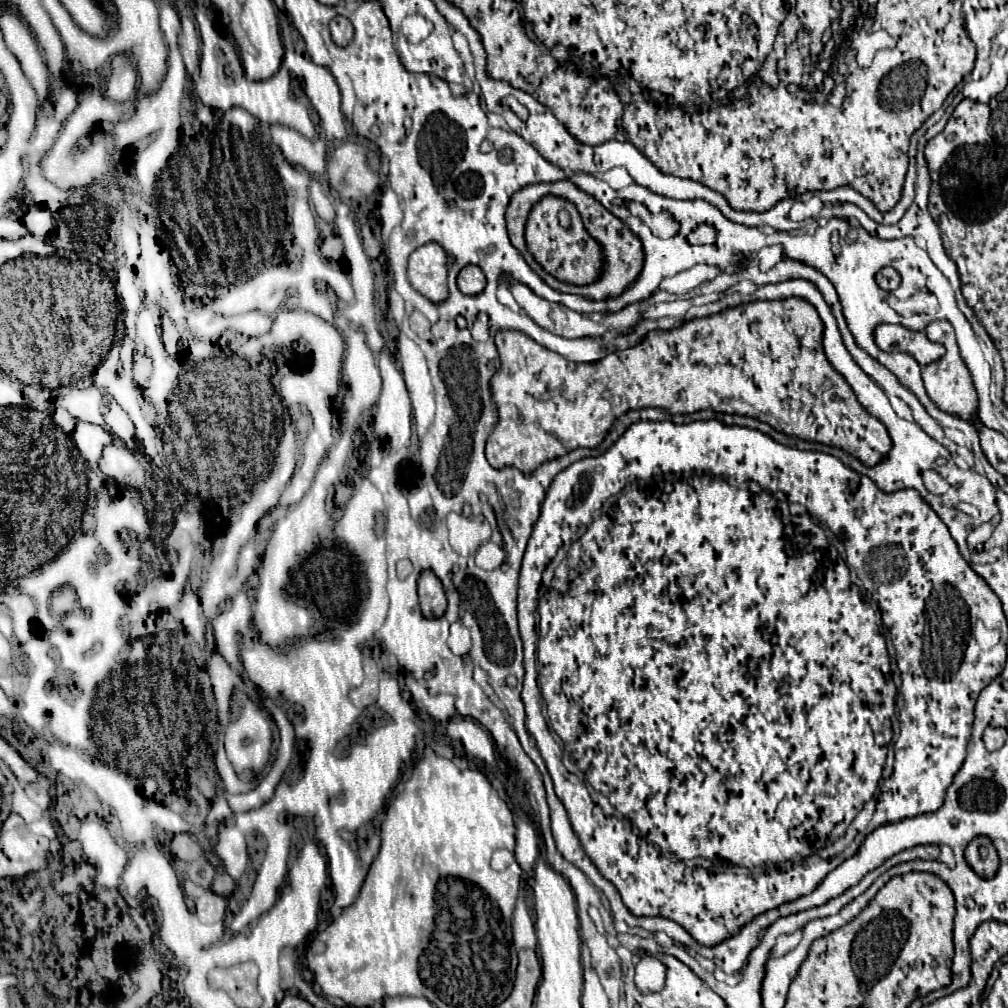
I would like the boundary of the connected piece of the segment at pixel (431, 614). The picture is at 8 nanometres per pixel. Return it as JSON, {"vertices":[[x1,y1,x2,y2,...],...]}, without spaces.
{"vertices":[[424,571,418,581,418,595,422,615,426,619,438,619,446,611,446,593,442,589,440,579,432,571]]}

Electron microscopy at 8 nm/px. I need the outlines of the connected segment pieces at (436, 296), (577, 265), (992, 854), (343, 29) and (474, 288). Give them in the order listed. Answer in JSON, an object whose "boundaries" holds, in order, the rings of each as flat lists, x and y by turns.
{"boundaries":[[[428,243,410,255,408,281,432,303,442,303,448,297,448,257,438,243]],[[544,197,534,205,526,223,526,245,534,259,558,281,572,285,590,285,598,281,604,269,604,255,600,243,588,235,582,225,578,209,560,197]],[[976,837,968,843,964,857,968,861,968,865,984,879,990,879,996,875,998,871,998,853,992,845,992,841,988,837]],[[334,17,330,21,330,33,332,33,332,41,338,45,338,47,346,47,352,37,354,37,354,27,352,23,346,19,346,17]],[[468,265,460,271,458,275,458,287,464,295,478,295,484,291,484,285,486,285,486,277,484,273,480,271,480,267,476,265]]]}

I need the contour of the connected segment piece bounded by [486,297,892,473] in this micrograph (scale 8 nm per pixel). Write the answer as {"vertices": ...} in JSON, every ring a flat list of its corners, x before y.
{"vertices":[[798,297,754,301,718,315,686,321,672,331,652,331,642,345,606,355,592,365,566,361,562,355,548,351,518,331,502,331,496,335,502,367,492,379,492,397,498,405,500,421,488,437,486,459,498,469,514,465,516,469,530,473,544,461,564,455,564,451,598,447,614,419,628,409,662,407,672,415,694,413,700,409,750,415,786,435,834,445,848,451,864,465,876,465,892,447,888,431,858,403,850,385,824,357,822,331,824,325,816,309]]}

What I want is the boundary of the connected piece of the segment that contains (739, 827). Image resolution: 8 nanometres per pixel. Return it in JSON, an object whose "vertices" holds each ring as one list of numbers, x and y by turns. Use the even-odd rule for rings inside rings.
{"vertices":[[708,419,708,421,692,421,692,423,684,423,684,425,676,425,676,423,672,423,672,421,636,421,636,423,632,423,632,425,630,425,630,427,628,427,628,429,626,429,626,431,624,431,624,433,622,433,622,435,620,435,620,437,618,437,618,439,616,439,616,443,614,443,614,445,612,445,612,447,610,447,610,449,608,449,608,451,604,451,604,453,602,453,602,455,598,455,598,457,584,457,584,459,580,459,580,461,574,461,574,463,572,463,572,465,570,465,570,467,566,467,566,469,564,469,564,471,560,471,560,473,558,473,558,475,556,475,556,477,554,477,554,479,552,479,552,483,550,483,550,487,548,487,548,491,546,491,546,497,544,497,544,501,542,501,542,505,540,505,540,517,538,517,538,521,536,521,536,523,534,523,534,527,532,527,532,535,530,535,530,539,528,539,528,547,526,547,526,553,524,553,524,559,522,559,522,569,520,569,520,587,518,587,518,625,520,625,520,637,522,637,522,643,524,643,524,669,526,669,526,677,524,677,524,689,522,689,522,701,524,701,524,707,526,707,526,729,528,729,528,733,530,733,530,735,532,735,532,737,534,737,534,741,536,741,536,747,538,747,538,751,540,751,540,755,542,755,542,759,544,759,544,763,546,763,546,769,548,769,548,773,550,773,550,777,552,777,552,781,554,781,554,791,556,791,556,795,558,795,558,797,560,797,560,801,562,801,562,805,564,805,564,809,566,809,566,813,568,813,568,819,570,819,570,821,572,821,572,829,574,829,574,833,576,833,576,837,578,837,578,839,580,839,580,843,582,843,582,845,584,845,584,851,586,851,586,853,588,853,588,857,590,857,590,859,592,859,592,863,594,863,594,865,596,865,596,867,598,867,598,869,600,869,600,873,602,873,602,877,608,877,608,881,612,881,612,885,616,885,616,889,618,889,618,893,620,893,620,897,622,897,622,901,624,901,624,905,628,905,628,909,630,909,630,913,632,913,632,915,636,915,636,917,656,917,656,915,658,915,658,917,668,917,668,919,672,919,672,921,676,921,676,923,678,923,678,925,682,925,682,927,684,927,684,929,688,929,688,933,692,933,692,937,694,937,694,939,696,939,696,941,700,941,700,945,704,945,704,947,714,947,714,945,718,945,718,943,722,943,722,941,726,941,726,939,730,939,730,937,732,937,732,935,736,935,736,933,738,933,738,931,740,931,740,929,742,929,742,927,744,927,744,925,748,925,748,921,754,921,754,919,756,919,756,917,758,917,758,915,760,915,760,913,766,913,766,911,768,911,768,909,776,909,776,907,780,907,780,905,784,905,784,903,790,903,790,901,796,901,796,899,798,899,798,897,802,897,802,895,808,895,808,893,812,893,812,891,814,891,814,889,816,889,816,887,818,887,818,885,820,885,820,881,822,881,822,879,824,879,824,877,826,877,826,875,828,875,828,873,830,873,830,871,832,871,832,869,834,869,834,867,836,867,836,865,838,865,838,863,840,863,840,861,844,861,844,860,846,860,846,859,848,859,848,858,850,858,850,857,852,857,852,856,853,856,853,855,854,855,854,854,855,854,855,853,856,853,856,852,857,852,857,850,858,850,858,848,859,848,859,847,860,847,860,845,861,845,861,843,862,843,862,842,863,842,863,840,864,840,864,838,865,838,865,837,866,837,866,835,868,835,868,834,869,834,869,833,871,833,871,832,872,832,872,831,873,831,873,830,874,830,874,829,876,829,876,828,878,828,878,827,880,827,880,826,882,826,882,825,885,825,885,824,887,824,887,823,894,823,894,821,900,821,900,819,906,819,906,817,916,817,916,815,922,815,922,813,930,813,930,811,938,811,938,809,940,809,940,807,942,807,942,803,944,803,944,797,946,797,946,789,948,789,948,787,950,787,950,783,952,783,952,779,954,779,954,775,956,775,956,773,958,773,958,769,960,769,960,765,962,765,962,763,964,763,964,759,966,759,966,743,968,743,968,739,970,739,970,733,972,733,972,721,974,721,974,705,976,705,976,699,978,699,978,695,980,695,980,691,982,691,982,689,984,689,984,687,986,687,986,685,988,685,988,683,990,683,990,681,992,681,992,679,996,679,996,677,998,677,998,675,1000,675,1000,673,1002,673,1002,669,1004,669,1004,663,1006,663,1006,641,1004,641,1004,639,1002,639,1002,641,1000,641,1000,643,998,643,998,645,996,645,996,647,992,647,992,649,990,649,990,651,982,651,982,649,980,649,980,647,978,647,978,643,976,643,976,639,974,639,974,631,972,631,972,629,974,629,974,625,976,625,976,621,978,621,978,619,984,619,984,617,1004,617,1004,613,1002,613,1002,611,1000,611,1000,609,1002,609,1002,605,1000,605,1000,599,998,599,998,597,996,597,996,593,994,593,994,591,992,591,992,589,990,589,990,587,988,587,988,583,986,583,986,581,984,581,984,579,982,579,982,577,980,577,980,575,978,575,978,573,976,573,976,571,972,571,972,567,970,567,970,565,968,565,968,563,966,563,966,561,964,561,964,557,962,557,962,555,960,555,960,551,958,551,958,545,956,545,956,541,952,541,952,537,950,537,950,533,948,533,948,527,946,527,946,525,944,525,944,523,942,523,942,521,940,521,940,517,938,517,938,515,936,515,936,513,934,513,934,509,932,509,932,507,930,507,930,505,928,505,928,503,926,503,926,501,924,501,924,499,922,499,922,497,920,497,920,493,916,493,916,489,900,489,900,491,896,491,896,493,884,493,884,491,882,491,882,489,878,489,878,485,876,485,876,483,874,483,874,481,872,481,872,479,870,479,870,477,864,477,864,475,860,475,860,473,856,473,856,471,854,471,854,469,848,469,848,467,846,467,846,465,844,465,844,463,842,463,842,461,840,461,840,459,836,459,836,457,832,457,832,455,828,455,828,453,822,453,822,451,800,451,800,449,794,449,794,447,786,447,786,445,780,445,780,443,776,443,776,441,774,441,774,439,772,439,772,437,768,437,768,435,764,435,764,433,760,433,760,431,756,431,756,429,748,429,748,427,740,427,740,425,726,425,726,423,722,423,722,421,716,421,716,419],[696,471,698,471,698,473,708,473,708,475,712,475,712,477,720,477,720,479,722,479,722,477,728,477,728,475,734,475,734,477,736,477,736,479,738,479,738,481,750,481,750,479,752,479,752,481,751,481,751,482,750,482,750,483,760,483,760,487,766,487,766,489,768,489,768,491,778,491,778,489,780,489,780,491,784,491,784,493,786,493,786,495,788,495,788,499,792,499,792,501,796,501,796,503,790,503,790,504,789,504,789,509,788,509,788,503,784,503,784,501,782,501,782,503,780,503,780,497,781,497,781,492,779,492,779,495,776,495,776,497,772,497,772,501,768,501,768,497,764,497,764,493,752,493,752,490,751,490,751,489,750,489,750,487,749,487,749,488,748,488,748,489,740,489,740,485,728,485,728,481,708,481,708,477,696,477],[610,495,616,495,616,496,613,496,613,497,611,497,611,498,610,498,610,500,609,500,609,502,610,502,610,504,612,504,612,505,611,505,611,506,612,506,612,507,610,507,610,509,608,509,608,511,606,511,606,510,605,510,605,509,604,509,604,510,600,510,600,511,598,511,598,514,599,514,599,516,600,516,600,517,598,517,598,519,594,519,594,511,596,511,596,509,600,509,600,507,602,507,602,503,604,503,604,501,606,501,606,499,608,499,608,497,610,497],[806,509,808,509,808,511,810,511,810,515,812,515,812,517,814,517,814,519,816,519,816,521,820,521,820,525,822,525,822,527,828,527,828,529,830,529,830,531,832,531,832,533,836,533,836,535,838,535,838,539,840,539,840,541,842,541,842,543,844,543,844,547,846,547,846,561,848,561,848,565,852,565,852,567,854,567,854,569,856,569,856,571,858,571,858,575,860,575,860,579,862,579,862,583,864,583,864,585,866,585,866,587,868,587,868,591,870,591,870,593,872,593,872,595,874,595,874,599,876,599,876,601,878,601,878,607,880,607,880,610,878,610,878,611,879,611,879,612,880,612,880,613,882,613,882,614,878,614,878,613,877,613,877,612,878,612,878,611,874,611,874,609,872,609,872,607,870,607,870,597,868,597,868,593,866,593,866,591,864,591,864,589,862,589,862,587,858,587,858,585,856,585,856,583,852,583,852,577,850,577,850,567,848,567,848,565,846,565,846,561,844,561,844,553,842,553,842,551,840,551,840,549,838,549,838,545,836,545,836,543,832,543,832,541,830,541,830,539,828,539,828,535,826,535,826,531,824,531,824,529,822,529,822,527,820,527,820,525,816,525,816,521,812,521,812,519,810,519,810,515,808,515,808,513,806,513],[540,581,542,581,542,594,544,594,544,595,542,595,542,597,540,597,540,601,538,601,538,661,540,661,540,659,542,659,542,679,540,679,540,673,538,673,538,671,536,671,536,613,534,613,534,611,536,611,536,591,538,591,538,587,540,587],[720,585,722,585,722,589,728,589,728,591,730,591,730,595,726,595,726,597,730,597,730,599,728,599,728,603,726,603,726,605,724,605,724,603,722,603,722,605,718,605,718,611,710,611,710,605,700,605,700,603,698,603,698,595,706,595,706,593,708,593,708,595,710,595,710,591,712,591,712,587,714,587,714,589,720,589],[728,605,734,605,734,607,760,607,760,613,762,613,762,615,770,615,770,623,766,623,766,627,764,627,764,631,762,631,762,629,760,629,760,631,758,631,758,629,756,629,756,631,748,631,748,633,742,633,742,635,736,635,736,637,730,637,730,635,728,635,728,625,730,625,730,623,728,623],[887,627,890,627,890,633,892,633,892,639,894,639,894,646,893,646,893,643,892,643,892,640,891,640,891,637,890,637,890,634,889,634,889,633,888,633,888,634,887,634,887,638,886,638,886,635,885,635,885,633,884,633,884,631,886,631,886,630,885,630,885,629,884,629,884,628,887,628],[894,647,896,647,896,655,898,655,898,669,900,669,900,673,902,673,902,679,901,679,901,675,900,675,900,673,899,673,899,670,898,670,898,669,897,669,897,667,896,667,896,665,895,665,895,664,894,664,894,663,893,663,893,664,892,664,892,669,890,669,890,656,893,656,893,655,894,655,894,654,895,654,895,649,894,649],[901,685,902,685,902,695,898,695,898,713,900,713,900,739,898,739,898,743,896,743,896,763,894,763,894,755,895,755,895,753,894,753,894,748,893,748,893,744,892,744,892,743,890,743,890,741,892,741,892,735,894,735,894,733,892,733,892,717,894,717,894,709,896,709,896,687,897,687,897,689,898,689,898,690,900,690,900,688,901,688],[544,701,546,701,546,711,548,711,548,719,550,719,550,725,552,725,552,729,554,729,554,731,556,731,556,733,558,733,558,737,560,737,560,739,562,739,562,743,564,743,564,749,566,749,566,753,570,753,570,757,572,757,572,759,574,759,574,761,576,761,576,767,578,767,578,769,580,769,580,771,582,771,582,773,584,773,584,779,586,779,586,783,590,783,590,785,592,785,592,787,594,787,594,789,596,789,596,791,600,791,600,793,602,793,602,795,606,795,606,797,608,797,608,801,610,801,610,805,612,805,612,807,614,807,614,809,616,809,616,811,620,811,620,813,622,813,622,815,624,815,624,817,628,817,628,819,630,819,630,821,632,821,632,825,634,825,634,827,636,827,636,829,638,829,638,831,640,831,640,835,642,835,642,837,644,837,644,839,646,839,646,841,648,841,648,843,652,843,652,845,648,845,648,843,646,843,646,841,638,841,638,835,634,835,634,833,632,833,632,825,628,825,628,821,622,821,622,819,616,819,616,817,606,817,606,815,604,815,604,813,602,813,602,809,600,809,600,807,598,807,598,805,594,805,594,803,592,803,592,801,590,801,590,795,588,795,588,789,586,789,586,783,584,783,584,781,582,781,582,779,578,779,578,777,576,777,576,775,572,775,572,773,570,773,570,771,568,771,568,769,566,769,566,767,564,767,564,763,562,763,562,747,560,747,560,745,554,745,554,737,552,737,552,733,550,733,550,729,548,729,548,725,546,725,546,719,544,719,544,717,542,717,542,707,544,707],[878,781,879,781,879,784,880,784,880,785,882,785,882,786,881,786,881,787,880,787,880,790,882,790,882,792,881,792,881,793,882,793,882,794,881,794,881,796,880,796,880,800,879,800,879,802,878,802,878,807,876,807,876,802,874,802,874,799,872,799,872,797,874,797,874,793,876,793,876,789,878,789],[730,865,736,865,736,867,748,867,748,869,750,869,750,873,752,873,752,875,736,875,736,873,732,873,732,871,726,871,726,873,710,873,710,871,714,871,714,869,720,869,720,867,722,867,722,869,726,869,726,867,730,867]]}

